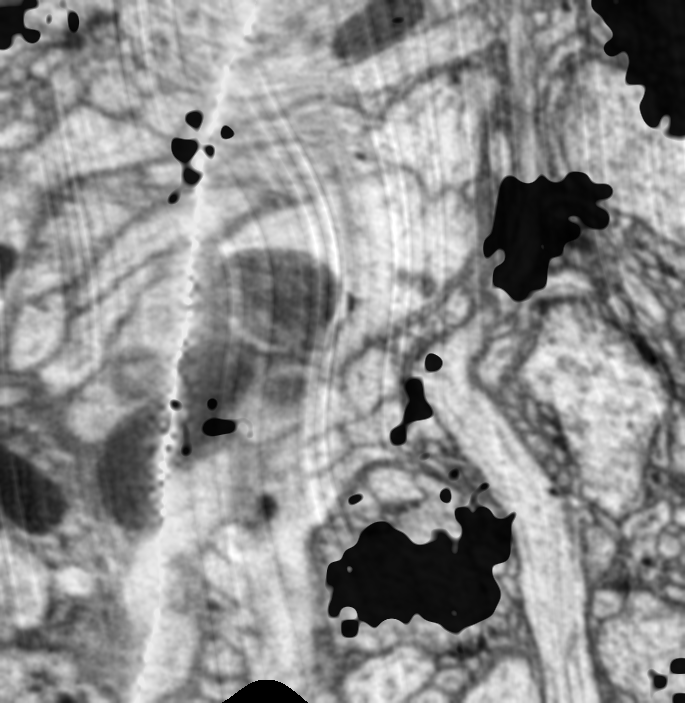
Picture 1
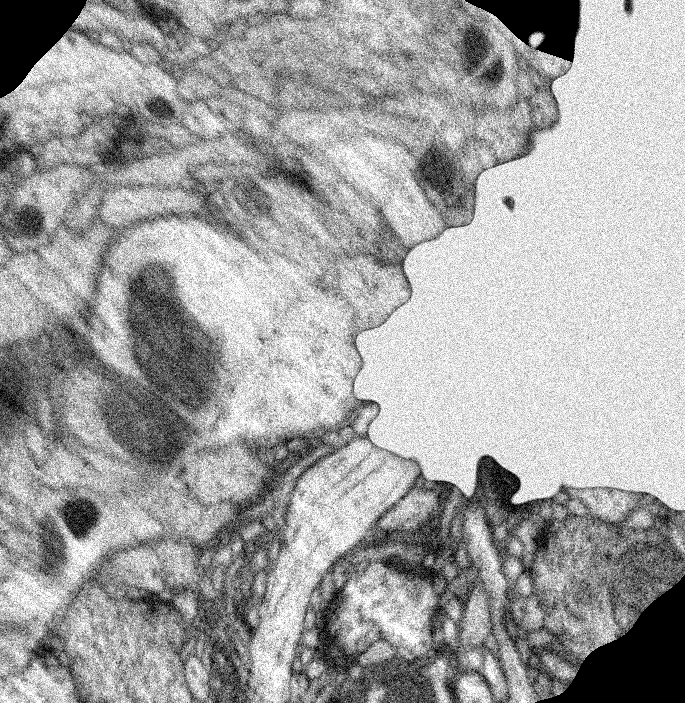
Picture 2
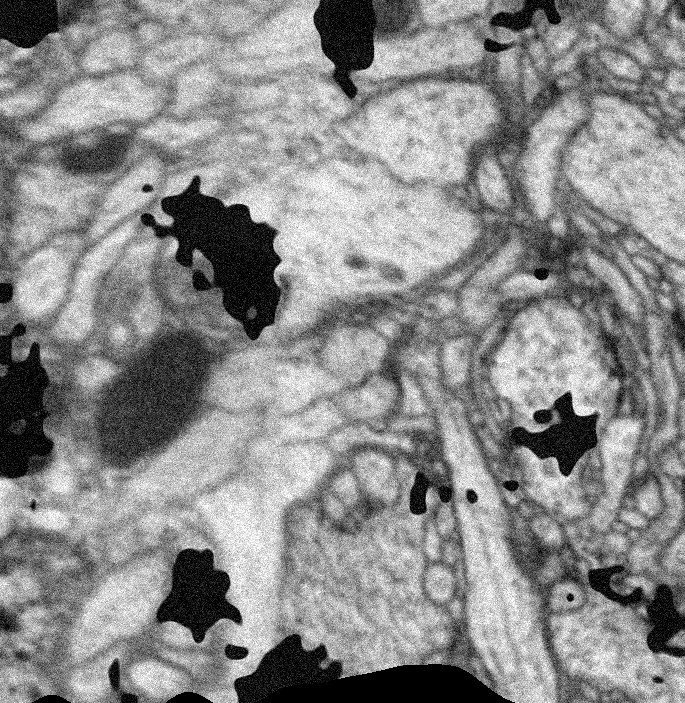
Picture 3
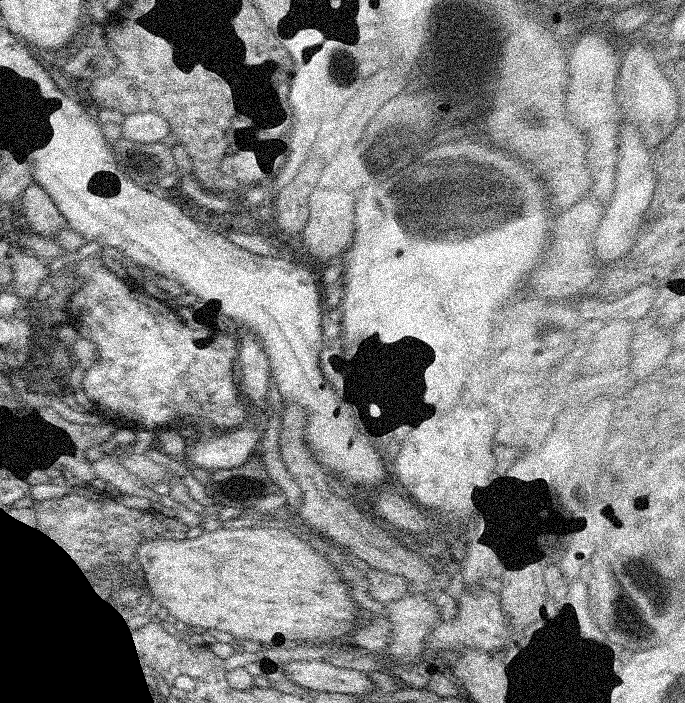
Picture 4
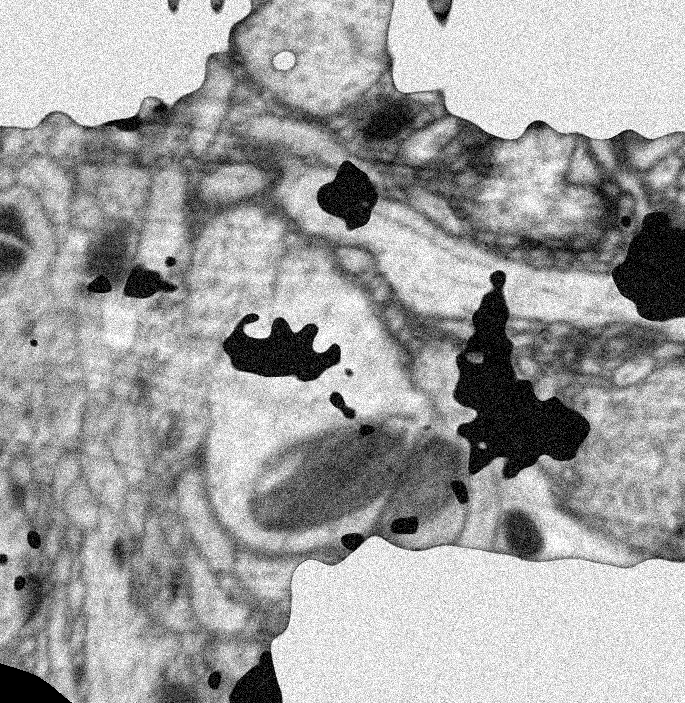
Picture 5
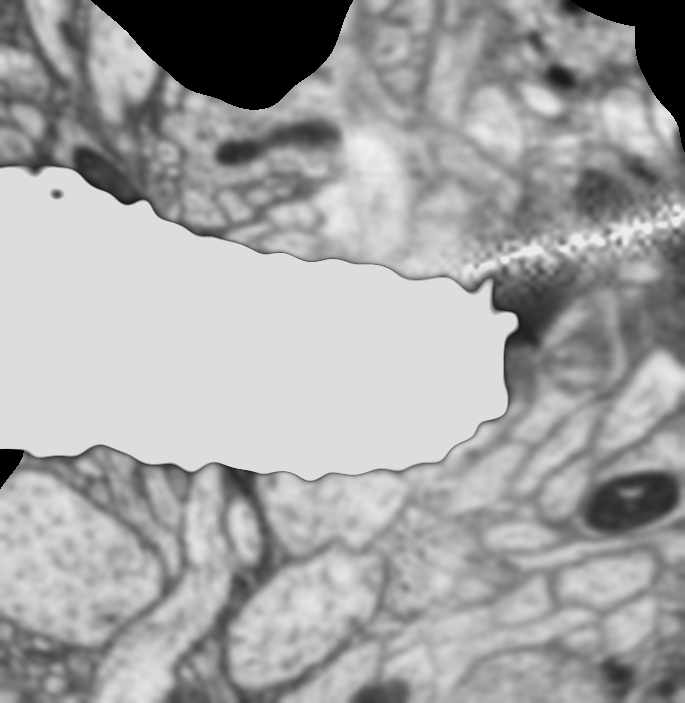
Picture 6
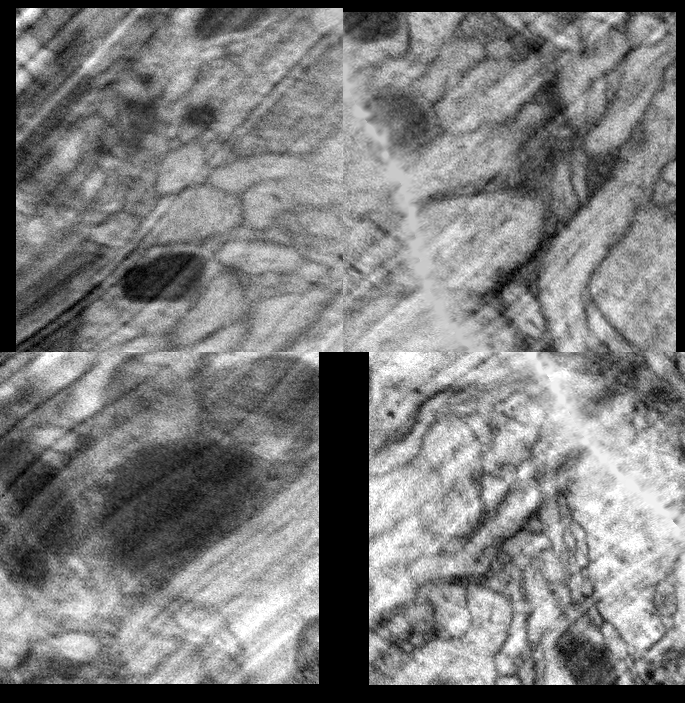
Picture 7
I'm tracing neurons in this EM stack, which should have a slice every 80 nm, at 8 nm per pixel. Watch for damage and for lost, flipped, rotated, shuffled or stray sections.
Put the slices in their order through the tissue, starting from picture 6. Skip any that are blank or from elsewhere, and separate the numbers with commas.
6, 7, 3, 1, 4, 5, 2

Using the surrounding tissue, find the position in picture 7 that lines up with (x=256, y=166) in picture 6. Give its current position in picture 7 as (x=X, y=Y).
(x=422, y=661)

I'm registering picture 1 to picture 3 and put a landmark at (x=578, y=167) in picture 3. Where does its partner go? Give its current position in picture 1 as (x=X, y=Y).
(x=585, y=152)

